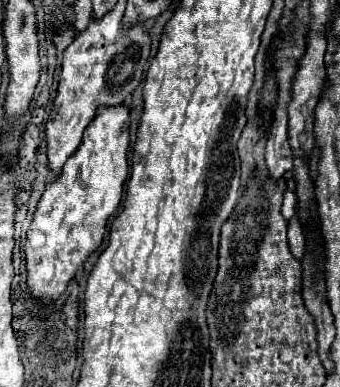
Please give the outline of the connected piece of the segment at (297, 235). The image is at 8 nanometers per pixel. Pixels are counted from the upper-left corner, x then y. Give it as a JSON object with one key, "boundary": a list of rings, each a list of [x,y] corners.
{"boundary":[[[293,216],[288,225],[288,243],[291,253],[302,261],[304,256],[305,237],[299,216]]]}

